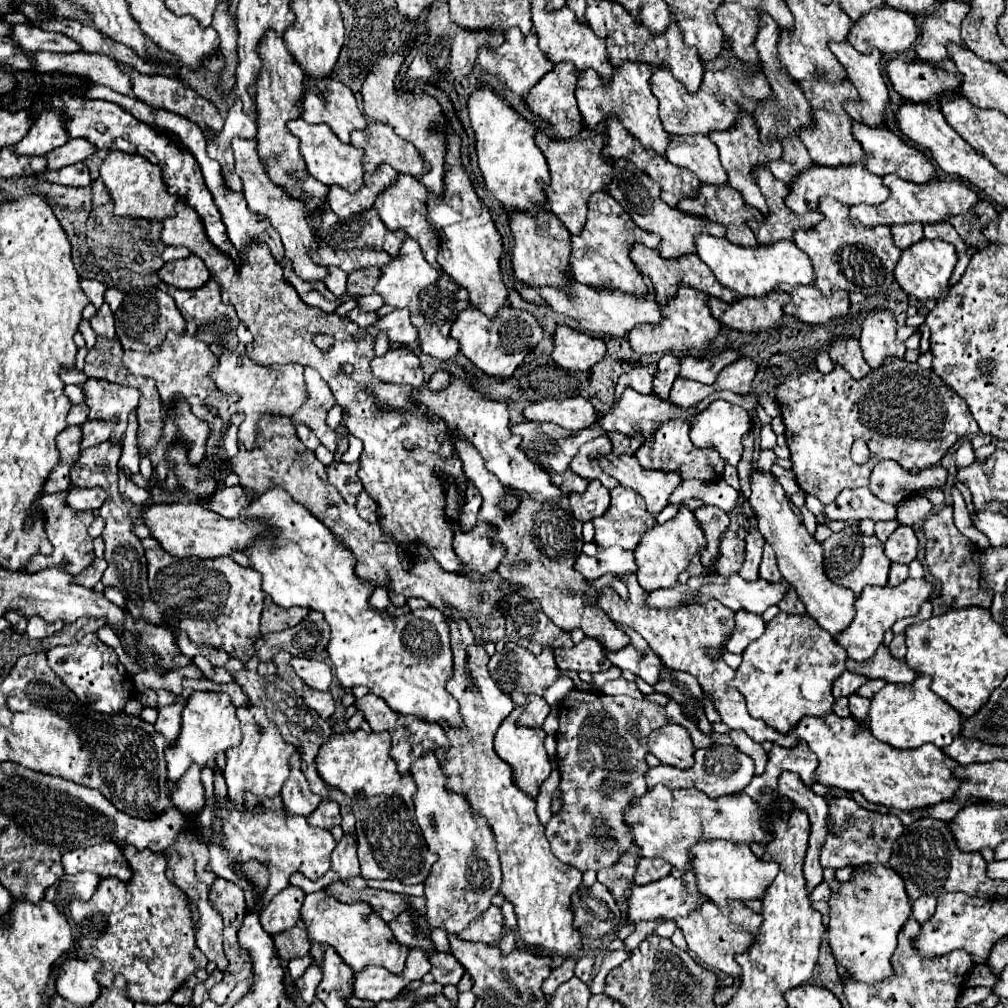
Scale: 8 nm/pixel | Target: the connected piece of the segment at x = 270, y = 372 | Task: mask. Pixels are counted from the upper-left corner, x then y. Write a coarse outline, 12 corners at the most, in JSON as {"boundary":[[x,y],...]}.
{"boundary":[[243,343],[223,349],[211,381],[245,413],[255,447],[259,415],[291,417],[307,401],[301,365],[257,365]]}

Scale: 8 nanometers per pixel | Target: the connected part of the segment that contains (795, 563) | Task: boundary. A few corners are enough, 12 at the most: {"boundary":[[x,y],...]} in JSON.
{"boundary":[[751,471],[749,505],[781,577],[833,637],[855,597],[827,579],[823,547],[771,471]]}

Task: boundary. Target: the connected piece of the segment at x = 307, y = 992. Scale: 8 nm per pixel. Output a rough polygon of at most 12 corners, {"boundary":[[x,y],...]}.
{"boundary":[[317,965],[295,981],[307,1005],[315,999],[315,989],[321,981]]}

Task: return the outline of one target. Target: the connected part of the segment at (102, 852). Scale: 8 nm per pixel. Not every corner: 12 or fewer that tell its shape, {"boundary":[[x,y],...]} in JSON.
{"boundary":[[111,841],[63,855],[63,871],[131,879]]}

